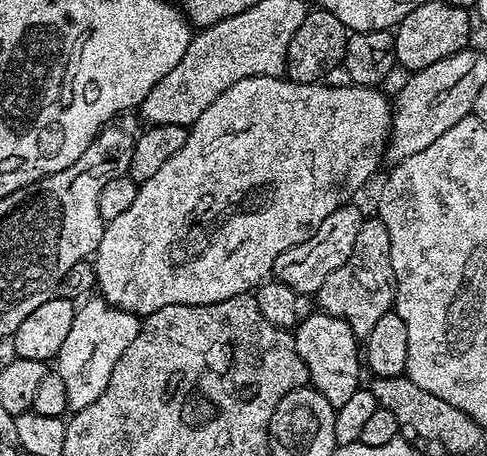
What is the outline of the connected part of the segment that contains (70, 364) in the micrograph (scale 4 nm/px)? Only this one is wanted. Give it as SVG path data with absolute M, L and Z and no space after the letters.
M101 298L92 299L87 299L82 305L87 304L75 311L72 330L68 330L68 338L64 338L64 346L60 346L56 357L56 370L60 378L64 378L71 413L84 410L84 406L92 406L92 402L104 394L104 386L108 386L108 378L112 378L112 370L116 370L116 362L120 362L120 354L128 350L140 327L139 317L133 312L113 308Z

